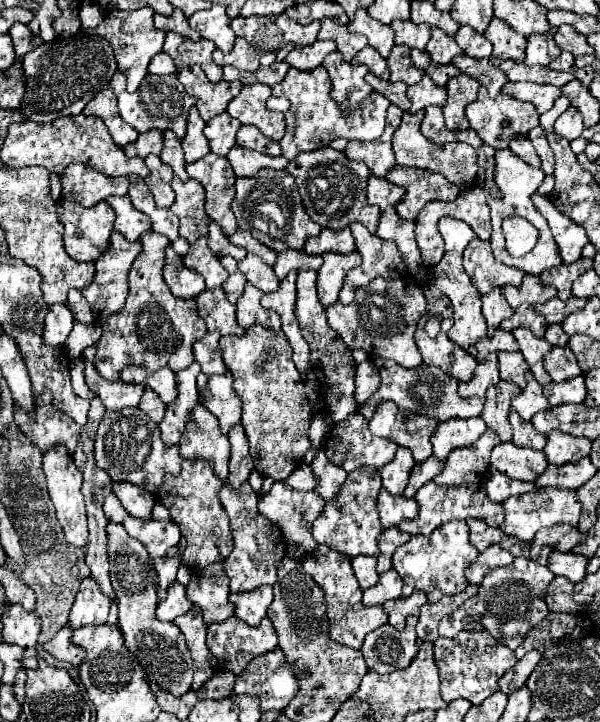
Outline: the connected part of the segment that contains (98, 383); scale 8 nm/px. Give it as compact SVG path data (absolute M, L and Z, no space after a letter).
M86 362L86 384L88 388L104 402L106 410L124 410L124 408L136 408L140 404L140 398L144 394L144 386L140 384L124 384L124 382L110 382L104 380L94 364Z

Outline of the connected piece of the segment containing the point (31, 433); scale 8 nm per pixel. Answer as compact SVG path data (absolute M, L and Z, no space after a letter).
M48 392L38 396L38 400L36 400L36 420L30 420L26 416L26 412L16 410L14 412L16 424L42 450L42 454L46 454L54 446L64 444L66 450L72 456L72 452L76 450L78 436L80 436L80 426L70 416L64 416L62 412L56 412L52 408L50 398L52 396L48 396Z

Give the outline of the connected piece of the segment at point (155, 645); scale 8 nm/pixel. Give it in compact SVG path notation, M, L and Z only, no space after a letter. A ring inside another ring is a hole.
M110 522L106 526L106 532L110 540L110 578L118 602L118 628L122 630L128 648L144 666L144 672L150 672L154 684L176 698L184 696L192 686L192 656L180 628L174 622L156 620L158 580L156 572L152 570L152 560L146 548L136 538L128 536L128 532L120 524Z

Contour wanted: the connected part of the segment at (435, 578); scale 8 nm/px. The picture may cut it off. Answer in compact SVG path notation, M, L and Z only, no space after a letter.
M448 520L432 534L412 536L404 546L400 546L392 556L392 566L404 580L402 596L410 596L414 590L422 590L426 592L428 602L438 602L442 596L464 592L468 586L466 568L480 554L468 536L470 532L466 520Z

